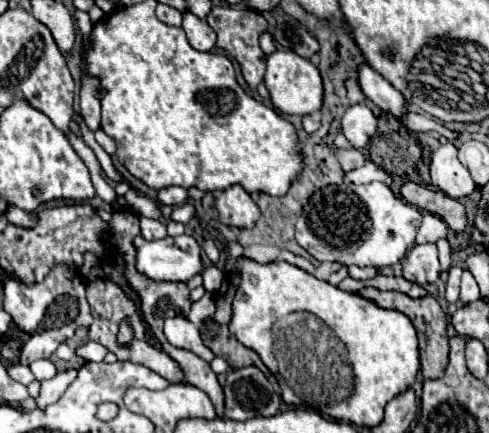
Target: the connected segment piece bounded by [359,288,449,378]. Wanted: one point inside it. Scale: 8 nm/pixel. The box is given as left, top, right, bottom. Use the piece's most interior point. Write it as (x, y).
(436, 353)

